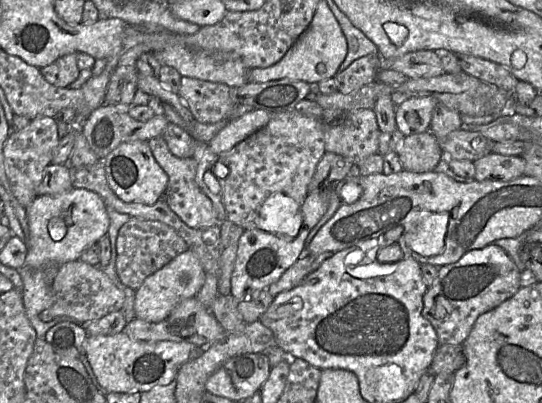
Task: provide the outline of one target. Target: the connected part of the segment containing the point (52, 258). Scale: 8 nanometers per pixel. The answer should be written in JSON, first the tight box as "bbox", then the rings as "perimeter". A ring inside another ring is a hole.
{"bbox":[25,188,109,269],"perimeter":[[[72,188],[56,195],[36,196],[26,207],[29,226],[28,252],[25,264],[32,269],[58,267],[79,260],[80,255],[107,233],[109,215],[102,198],[83,188]]]}

